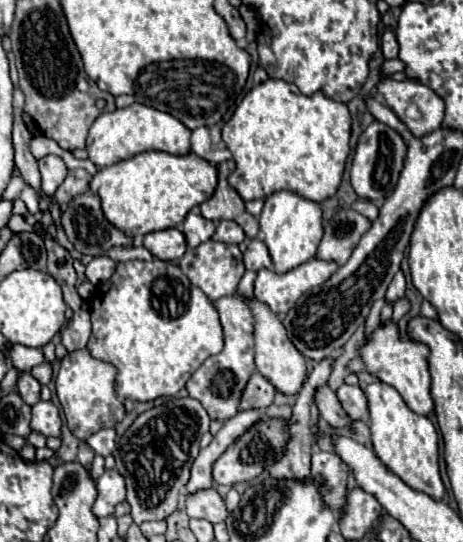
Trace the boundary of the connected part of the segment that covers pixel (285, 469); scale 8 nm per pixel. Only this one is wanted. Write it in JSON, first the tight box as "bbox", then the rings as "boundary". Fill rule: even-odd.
{"bbox":[270,358,334,480],"boundary":[[[324,358],[320,360],[314,370],[310,372],[308,380],[304,382],[298,398],[296,398],[296,404],[292,408],[292,416],[288,420],[288,434],[290,434],[290,440],[286,442],[286,450],[282,454],[282,458],[278,462],[272,464],[270,468],[270,474],[274,478],[298,478],[298,480],[304,480],[310,476],[310,456],[312,456],[312,448],[316,444],[316,434],[318,434],[318,426],[320,426],[320,412],[318,412],[318,406],[314,404],[314,394],[318,388],[326,386],[330,374],[332,374],[332,364],[334,364],[334,358]]]}

